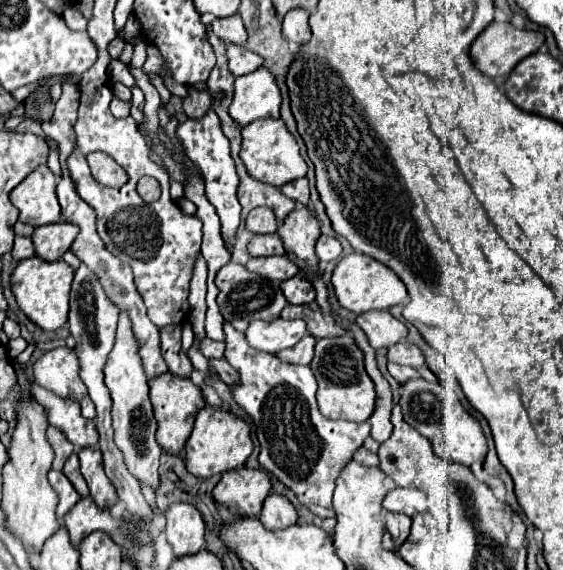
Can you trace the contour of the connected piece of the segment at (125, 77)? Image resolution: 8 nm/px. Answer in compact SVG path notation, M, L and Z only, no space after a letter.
M110 59L108 75L110 75L112 81L120 81L120 83L124 83L126 87L132 87L132 85L136 83L134 77L130 75L130 71L126 69L126 65L124 65L120 59Z

